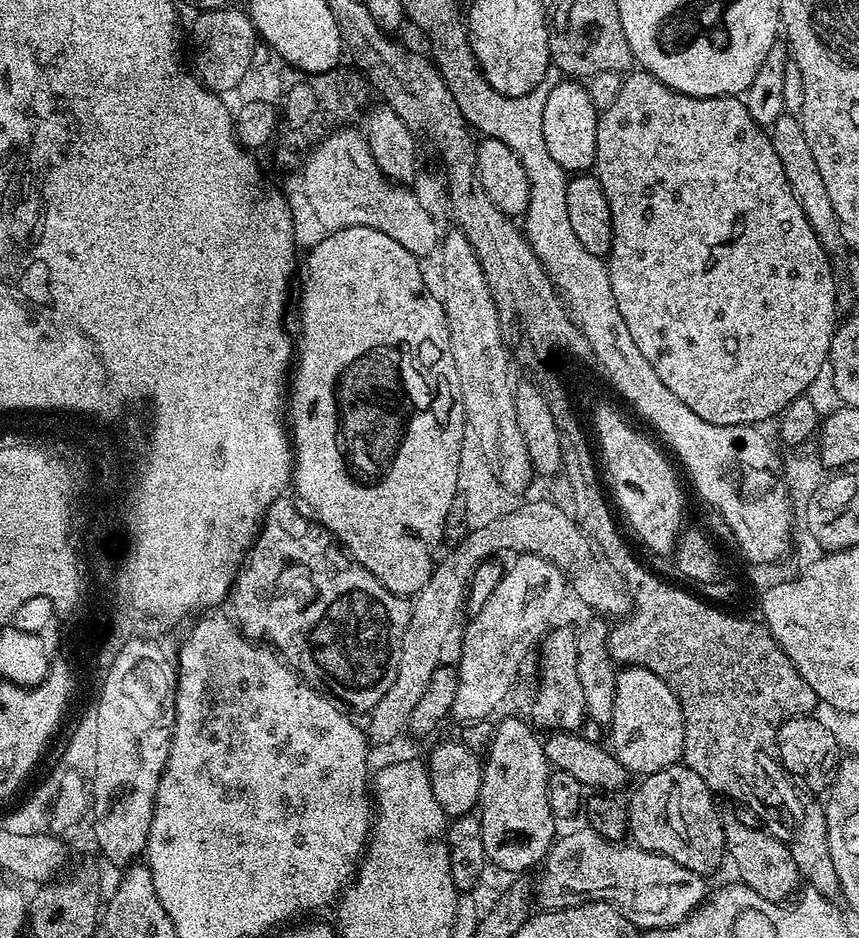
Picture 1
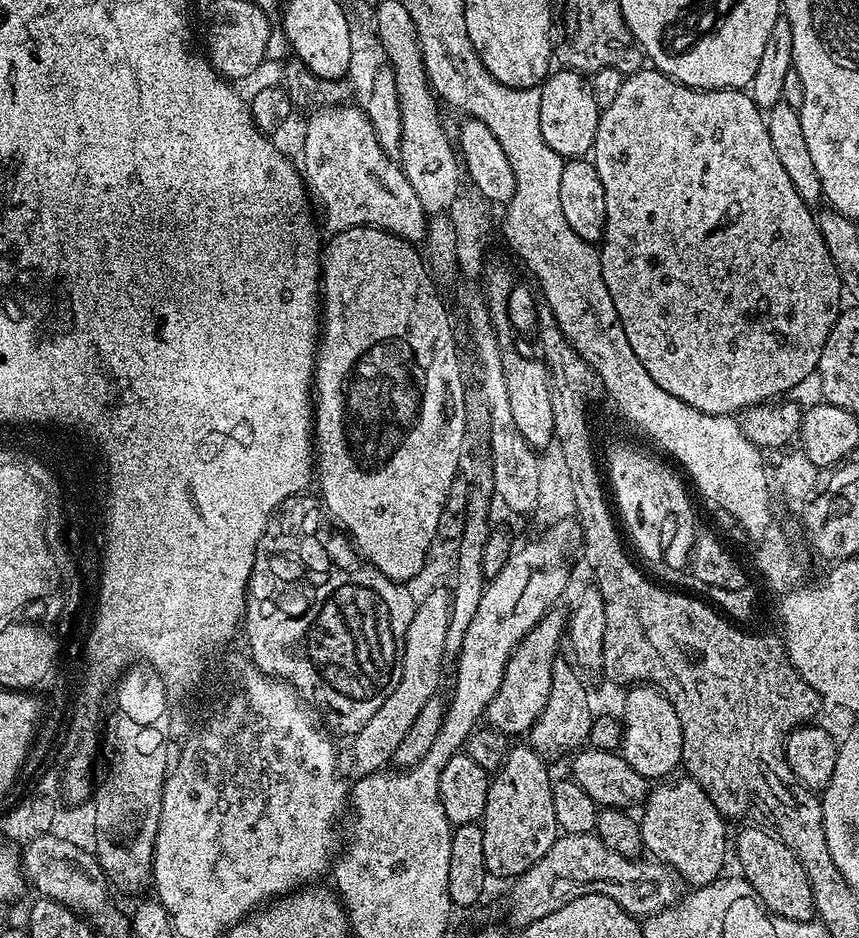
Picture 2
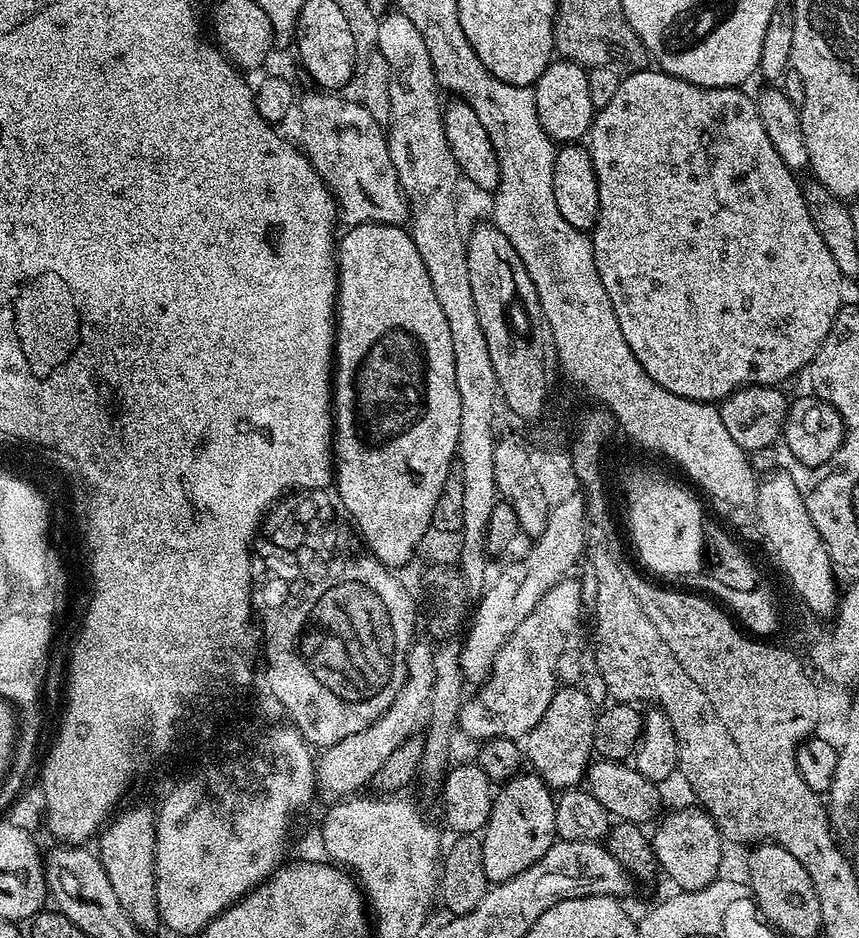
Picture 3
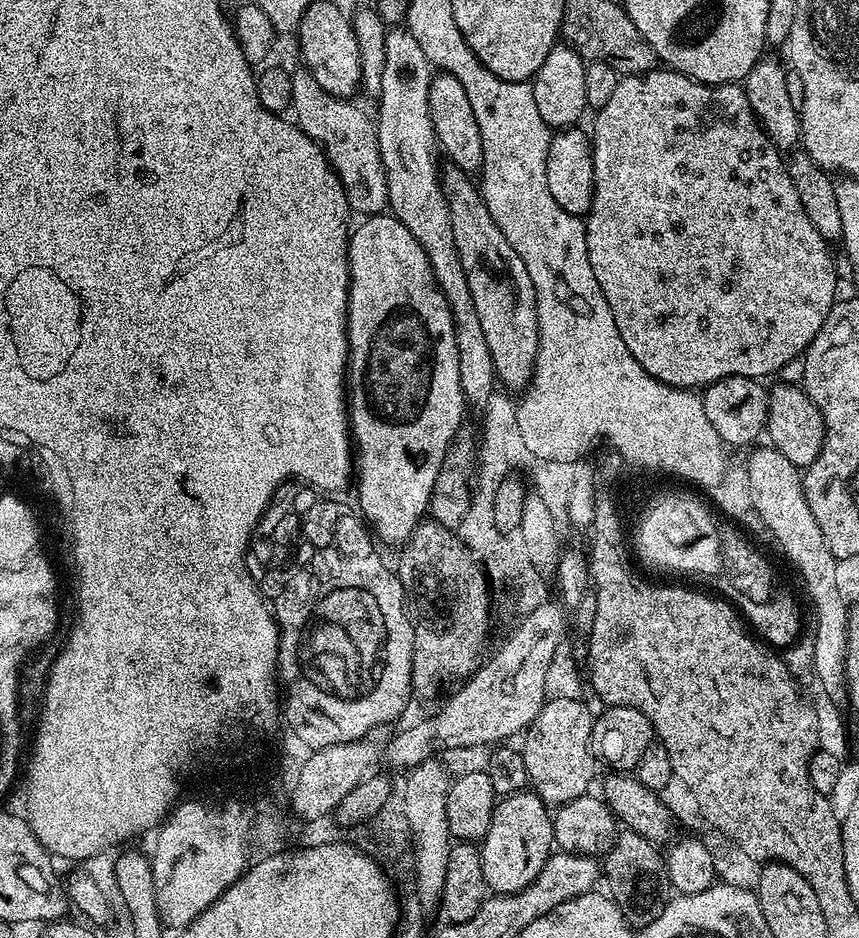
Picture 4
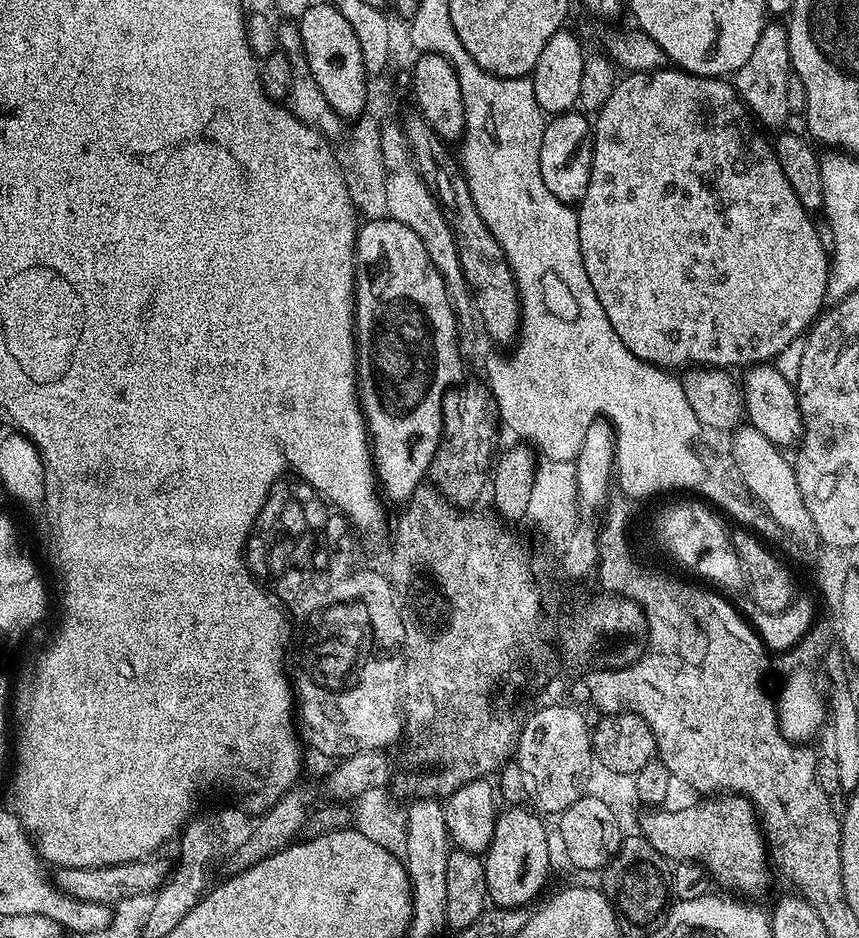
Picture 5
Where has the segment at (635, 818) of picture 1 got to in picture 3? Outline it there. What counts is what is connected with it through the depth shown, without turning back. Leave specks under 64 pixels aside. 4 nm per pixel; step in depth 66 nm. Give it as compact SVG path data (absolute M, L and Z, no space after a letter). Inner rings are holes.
M699 806L691 807L680 808L668 817L665 815L655 825L656 833L653 831L650 836L659 871L664 871L682 892L702 890L718 879L721 875L720 859L723 858L726 847L719 828L708 813Z

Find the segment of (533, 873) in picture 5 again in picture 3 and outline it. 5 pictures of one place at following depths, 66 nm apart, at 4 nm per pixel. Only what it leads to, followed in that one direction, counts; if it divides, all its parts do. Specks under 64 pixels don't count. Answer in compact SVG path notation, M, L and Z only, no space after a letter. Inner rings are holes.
M531 770L503 781L492 797L490 818L482 839L482 866L486 866L486 878L492 884L506 882L534 866L558 839L553 789Z

